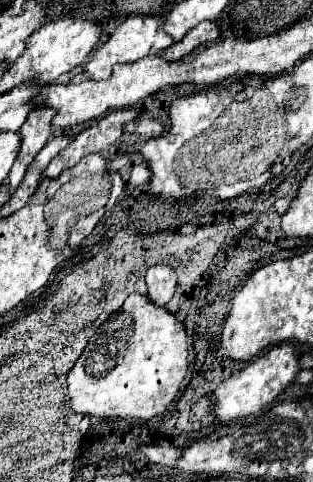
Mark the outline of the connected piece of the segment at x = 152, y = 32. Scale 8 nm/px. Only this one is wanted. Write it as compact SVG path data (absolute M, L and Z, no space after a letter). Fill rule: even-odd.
M133 16L133 18L127 18L127 20L109 36L109 40L89 58L87 66L83 68L83 72L87 74L87 78L91 78L91 80L109 78L113 64L135 62L135 60L139 60L139 58L157 54L157 52L165 50L167 46L171 46L173 40L171 40L169 34L165 34L165 32L159 28L161 24L163 24L163 18L161 18L161 16Z

